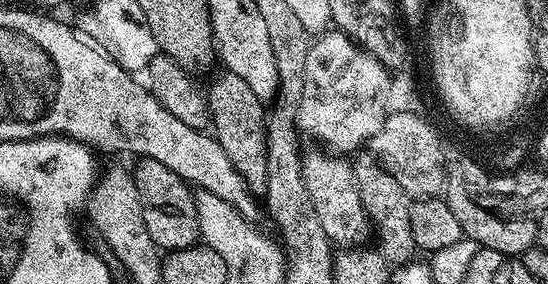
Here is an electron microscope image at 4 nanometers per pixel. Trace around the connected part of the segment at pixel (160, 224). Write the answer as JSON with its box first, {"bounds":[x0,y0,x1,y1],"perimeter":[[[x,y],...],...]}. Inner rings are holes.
{"bounds":[133,157,200,251],"perimeter":[[[140,157],[133,166],[137,192],[141,192],[141,204],[145,212],[145,224],[149,227],[149,236],[158,244],[160,251],[184,250],[200,241],[199,216],[195,206],[195,194],[192,187],[183,181],[177,172],[165,168],[152,158]]]}

